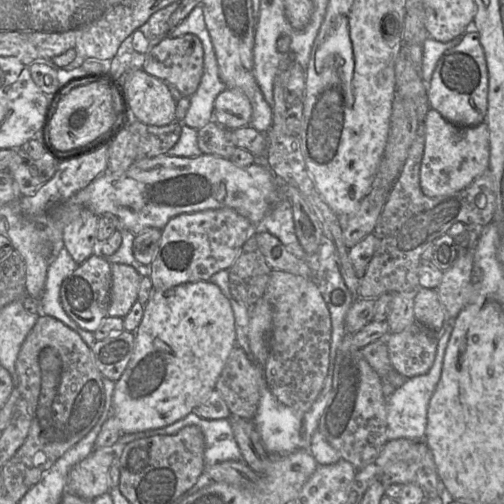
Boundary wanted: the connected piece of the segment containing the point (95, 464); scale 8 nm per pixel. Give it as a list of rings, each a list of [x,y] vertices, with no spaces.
[[[112,447],[94,449],[69,471],[66,491],[92,501],[109,492],[109,469],[115,460]]]

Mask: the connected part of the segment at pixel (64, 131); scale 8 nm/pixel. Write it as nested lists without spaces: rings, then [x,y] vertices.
[[[102,82],[77,87],[66,94],[54,110],[50,110],[48,123],[44,127],[44,140],[49,149],[70,152],[94,140],[108,130],[114,121],[112,91]]]

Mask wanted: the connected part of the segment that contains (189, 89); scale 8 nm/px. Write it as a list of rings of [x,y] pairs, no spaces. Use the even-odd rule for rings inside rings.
[[[194,34],[180,37],[167,36],[154,46],[144,61],[142,70],[176,87],[185,97],[191,97],[197,90],[203,74],[204,52],[200,39]]]

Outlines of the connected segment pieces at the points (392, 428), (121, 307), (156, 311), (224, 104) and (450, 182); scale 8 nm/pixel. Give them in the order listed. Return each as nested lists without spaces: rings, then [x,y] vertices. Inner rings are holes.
[[[448,320],[438,338],[436,357],[431,369],[426,374],[406,379],[404,384],[395,389],[388,397],[387,442],[399,438],[412,441],[425,440],[428,404],[442,374],[444,355],[453,328],[454,320]]]
[[[111,264],[112,287],[107,315],[125,317],[138,298],[142,276],[130,265]]]
[[[209,280],[184,283],[167,291],[154,289],[134,335],[132,357],[115,383],[112,399],[112,414],[119,420],[122,434],[171,425],[208,399],[231,350],[236,346],[234,312],[221,289]]]
[[[226,88],[214,101],[213,120],[229,130],[249,126],[251,117],[252,105],[239,89]]]
[[[430,108],[424,125],[426,137],[420,169],[420,186],[426,196],[433,198],[451,195],[469,186],[489,169],[490,141],[486,122],[470,127],[457,126]]]

